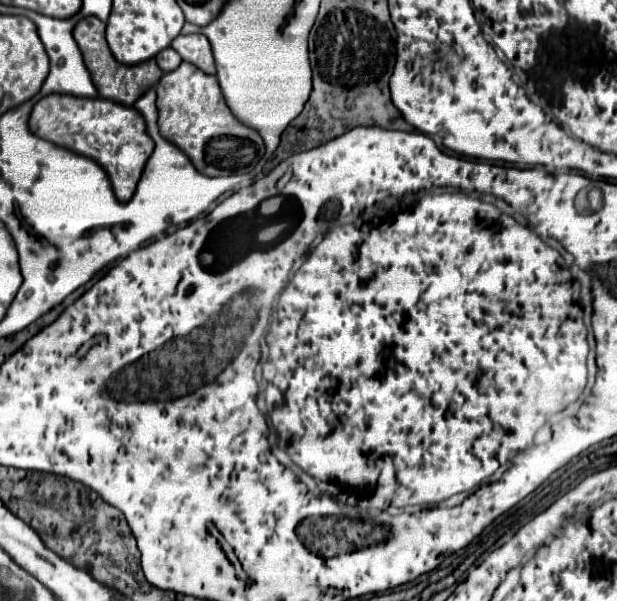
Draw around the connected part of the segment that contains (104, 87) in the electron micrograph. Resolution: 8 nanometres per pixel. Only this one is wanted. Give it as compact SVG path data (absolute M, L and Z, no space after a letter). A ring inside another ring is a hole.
M83 17L75 29L73 29L73 37L83 53L83 59L85 59L85 65L91 73L91 79L99 91L101 97L105 99L111 99L111 101L117 101L121 105L133 105L149 87L153 87L163 71L157 67L155 59L147 59L143 63L137 63L137 65L125 65L125 63L119 63L113 53L109 51L109 45L105 41L105 23L99 21L97 17Z

